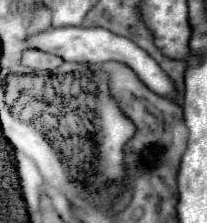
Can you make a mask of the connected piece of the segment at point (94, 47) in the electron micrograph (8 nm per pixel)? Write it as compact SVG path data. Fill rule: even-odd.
M55 27L55 29L47 29L41 33L35 33L31 37L27 37L27 47L29 49L37 49L43 53L51 53L61 57L63 61L77 61L77 63L105 63L105 61L121 61L127 63L137 77L157 95L161 97L175 97L173 91L173 83L171 79L163 73L163 69L155 63L155 59L151 59L141 47L135 47L135 43L131 43L131 39L123 39L119 35L113 35L107 29L85 29L85 27Z

